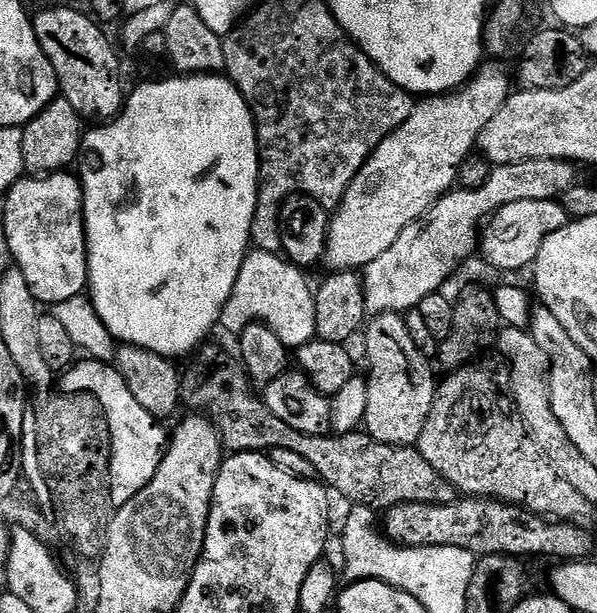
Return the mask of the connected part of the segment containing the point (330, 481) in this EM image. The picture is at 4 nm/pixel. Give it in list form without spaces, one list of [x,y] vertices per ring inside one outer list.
[[[202,346],[188,360],[189,368],[181,371],[181,402],[186,408],[189,406],[190,412],[213,422],[226,452],[291,450],[314,467],[317,479],[326,488],[337,490],[343,498],[361,507],[388,509],[401,503],[447,505],[458,501],[457,488],[427,465],[416,446],[392,447],[376,443],[361,429],[348,431],[345,435],[308,435],[299,433],[299,429],[291,429],[291,425],[279,421],[259,398],[240,358],[233,356],[232,359],[223,348],[209,346]]]

